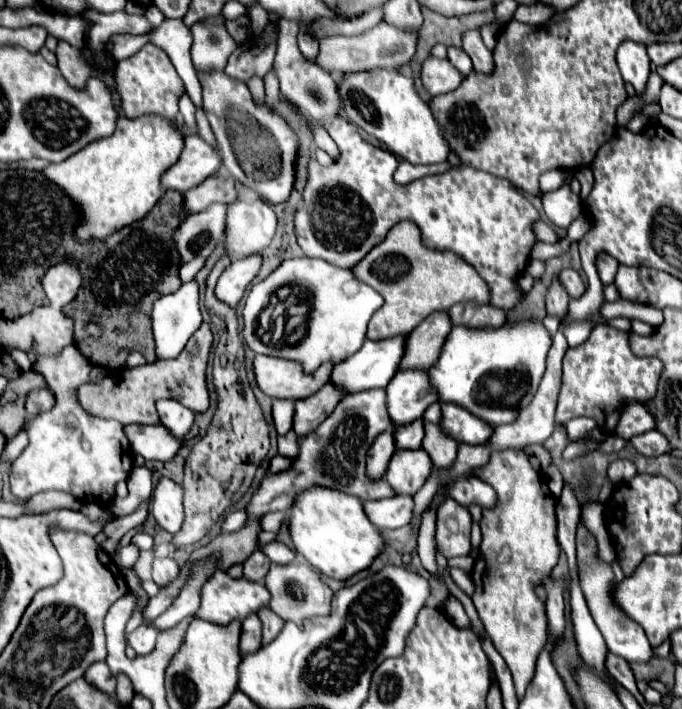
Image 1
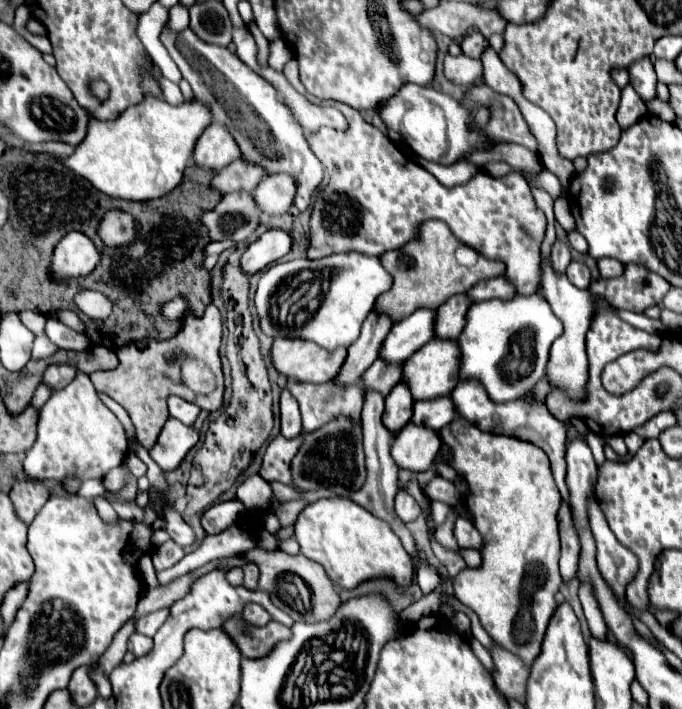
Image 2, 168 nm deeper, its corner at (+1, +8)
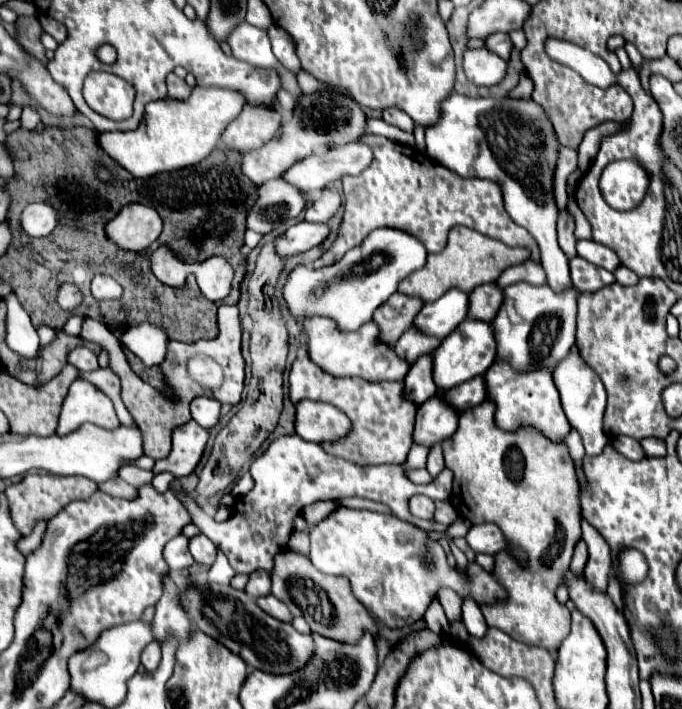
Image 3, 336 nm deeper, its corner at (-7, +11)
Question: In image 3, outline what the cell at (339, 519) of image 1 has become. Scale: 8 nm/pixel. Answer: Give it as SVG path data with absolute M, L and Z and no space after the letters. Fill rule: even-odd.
M338 507L338 509L334 509L328 517L324 517L312 531L310 531L310 553L308 553L308 557L310 557L310 561L314 563L314 567L318 569L318 571L322 571L322 573L326 573L326 575L344 575L344 577L348 577L348 581L350 581L350 585L352 585L352 593L356 595L356 599L372 613L372 615L376 615L384 625L388 625L388 627L404 627L404 625L408 625L408 623L414 623L416 619L420 619L422 615L424 615L424 611L426 611L426 607L428 607L428 603L430 603L430 599L432 597L436 597L436 593L438 593L438 589L440 587L452 587L460 597L466 597L466 595L472 595L476 601L478 601L478 595L486 595L486 589L490 587L490 593L488 593L488 599L486 601L478 601L478 603L492 603L494 599L500 599L500 597L504 597L504 589L498 585L498 581L488 573L488 571L484 571L480 565L476 565L476 563L470 563L468 565L468 577L470 577L470 581L464 581L462 577L460 577L460 573L458 573L458 577L448 577L450 575L450 571L456 571L456 569L450 569L448 565L446 565L446 557L444 557L444 553L442 553L442 549L440 549L440 545L438 543L434 543L434 541L428 541L426 537L424 537L424 533L420 531L420 529L416 529L416 527L412 527L412 525L408 525L406 521L400 521L400 519L396 519L396 517L392 517L392 515L384 515L384 513L374 513L374 511L368 511L368 509L350 509L350 507ZM458 581L464 581L466 585L470 585L470 591L472 593L464 593L462 595L462 591L464 589L460 589L458 587Z

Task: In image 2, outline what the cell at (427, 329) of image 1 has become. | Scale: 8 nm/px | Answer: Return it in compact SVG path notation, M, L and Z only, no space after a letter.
M456 294L450 300L446 300L444 306L438 308L436 336L438 338L458 338L466 324L466 312L470 306L472 306L472 300L466 294Z

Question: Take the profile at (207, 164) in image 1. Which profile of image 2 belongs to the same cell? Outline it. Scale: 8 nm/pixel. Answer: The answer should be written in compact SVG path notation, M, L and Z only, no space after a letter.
M212 122L210 128L204 130L194 150L194 162L214 170L224 168L226 164L238 160L240 156L242 156L240 146L226 130L226 126L218 122Z

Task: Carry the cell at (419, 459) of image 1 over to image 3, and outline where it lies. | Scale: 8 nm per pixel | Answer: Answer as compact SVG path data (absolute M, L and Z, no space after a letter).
M440 397L428 399L418 407L416 425L414 425L414 443L428 445L428 449L444 439L452 437L458 427L458 413L450 409Z

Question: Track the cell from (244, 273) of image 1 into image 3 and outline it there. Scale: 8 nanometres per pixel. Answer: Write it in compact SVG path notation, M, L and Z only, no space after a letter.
M296 223L286 233L276 239L276 253L280 257L292 257L304 253L316 245L320 245L328 235L328 227L324 223Z

